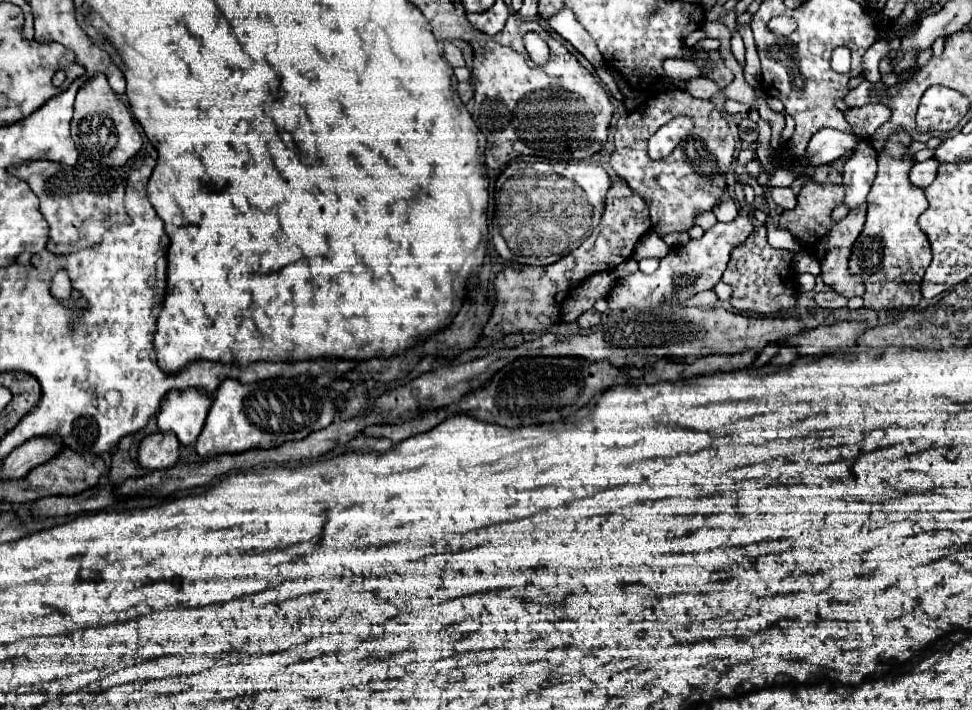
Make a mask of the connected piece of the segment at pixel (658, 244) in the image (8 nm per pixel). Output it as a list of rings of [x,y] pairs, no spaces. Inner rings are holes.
[[[647,232],[647,234],[641,238],[639,246],[635,248],[633,258],[635,258],[635,260],[641,260],[641,258],[663,258],[663,256],[667,256],[667,252],[669,252],[669,248],[667,248],[667,244],[661,240],[661,236],[655,234],[655,232]]]

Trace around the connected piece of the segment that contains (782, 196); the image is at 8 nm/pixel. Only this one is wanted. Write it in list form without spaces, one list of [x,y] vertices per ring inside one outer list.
[[[771,188],[769,194],[771,194],[771,200],[773,200],[777,206],[785,208],[785,210],[787,210],[787,208],[793,208],[793,206],[797,204],[797,198],[795,198],[795,194],[793,194],[791,188]]]

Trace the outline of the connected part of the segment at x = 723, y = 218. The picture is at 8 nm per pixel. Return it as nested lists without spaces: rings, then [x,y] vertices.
[[[725,194],[723,200],[713,206],[713,214],[715,214],[717,222],[731,222],[737,216],[737,204],[735,204],[735,200],[729,194]]]

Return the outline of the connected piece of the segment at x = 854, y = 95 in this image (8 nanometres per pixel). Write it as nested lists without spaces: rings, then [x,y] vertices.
[[[863,80],[857,88],[849,90],[849,94],[843,98],[843,102],[847,104],[847,108],[857,108],[857,106],[863,106],[869,102],[869,88],[871,88],[871,82]]]

